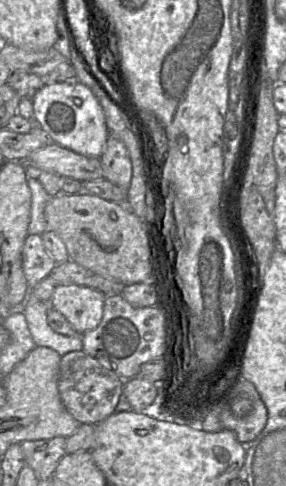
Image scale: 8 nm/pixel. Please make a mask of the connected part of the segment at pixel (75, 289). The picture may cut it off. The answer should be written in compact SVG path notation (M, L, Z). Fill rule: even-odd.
M57 285L49 307L60 312L78 335L95 329L103 316L106 296L98 290L78 285Z

